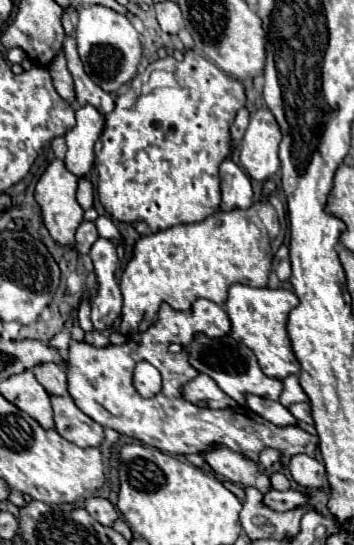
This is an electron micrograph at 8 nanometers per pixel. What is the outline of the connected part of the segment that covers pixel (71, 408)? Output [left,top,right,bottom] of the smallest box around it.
[51,396,103,448]

